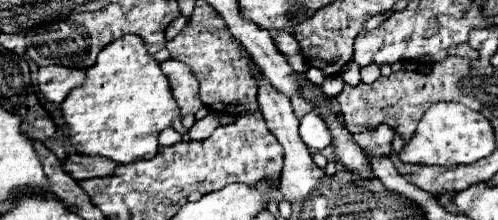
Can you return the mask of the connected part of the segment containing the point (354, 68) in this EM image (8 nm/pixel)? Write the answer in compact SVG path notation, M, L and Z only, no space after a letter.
M350 61L341 73L341 77L346 84L357 86L361 82L359 66L354 61Z

